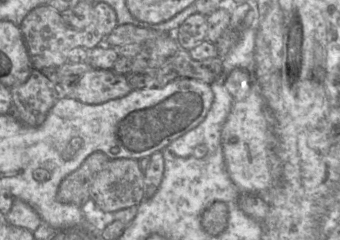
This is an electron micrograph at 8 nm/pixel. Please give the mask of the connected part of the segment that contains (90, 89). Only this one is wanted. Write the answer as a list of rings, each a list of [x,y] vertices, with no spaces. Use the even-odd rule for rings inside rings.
[[[93,69],[75,84],[73,98],[85,104],[102,104],[126,96],[132,90],[127,75]]]

